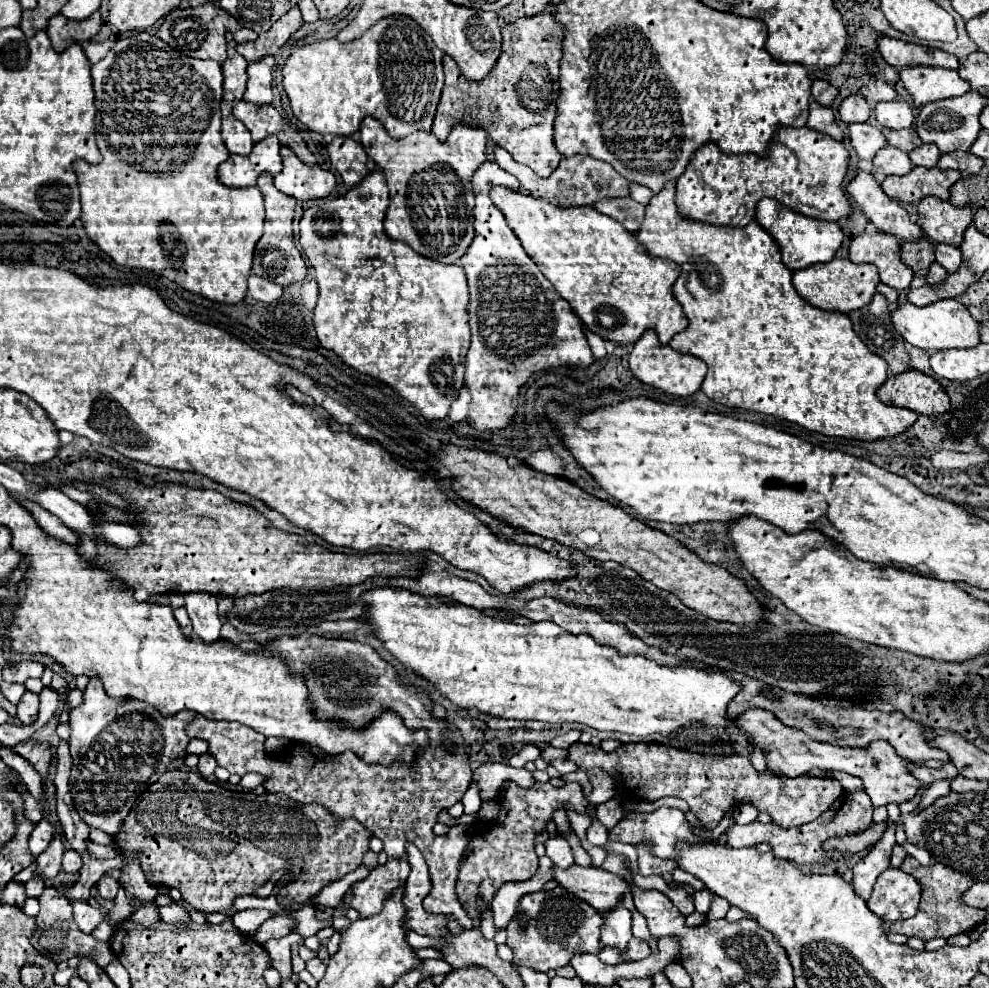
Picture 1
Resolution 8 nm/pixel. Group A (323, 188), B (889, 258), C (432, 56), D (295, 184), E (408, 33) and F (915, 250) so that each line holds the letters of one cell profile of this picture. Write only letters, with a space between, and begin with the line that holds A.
A D
B
C E
F

